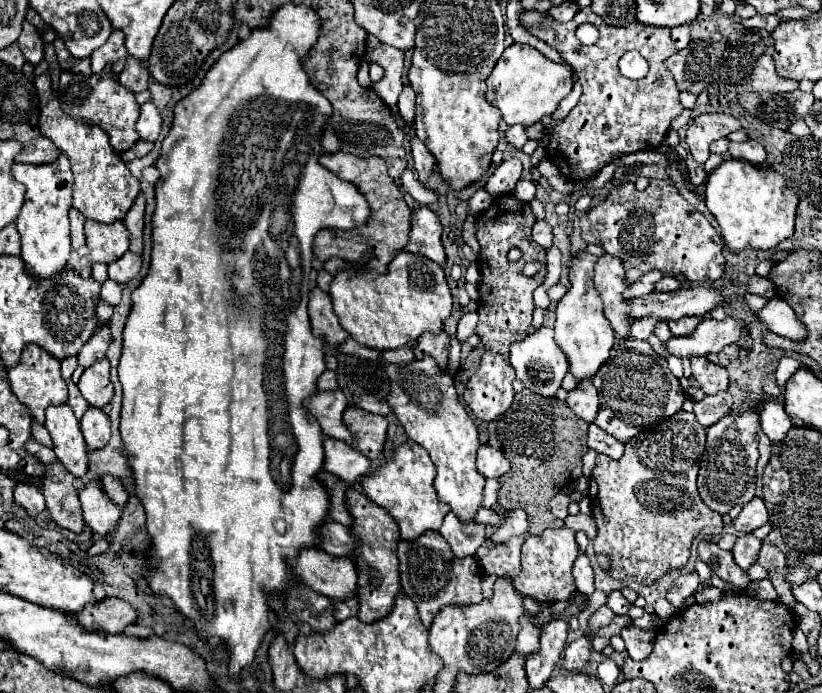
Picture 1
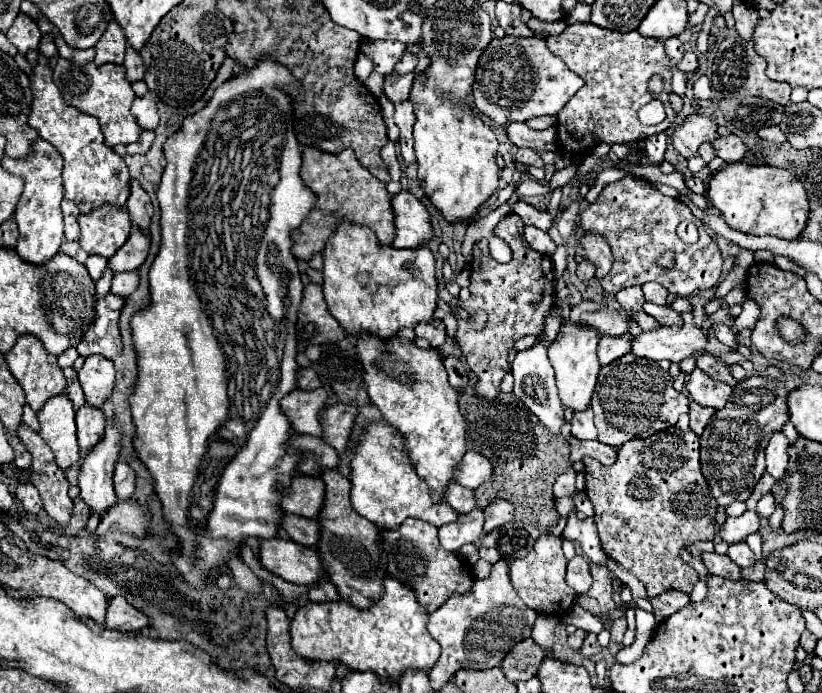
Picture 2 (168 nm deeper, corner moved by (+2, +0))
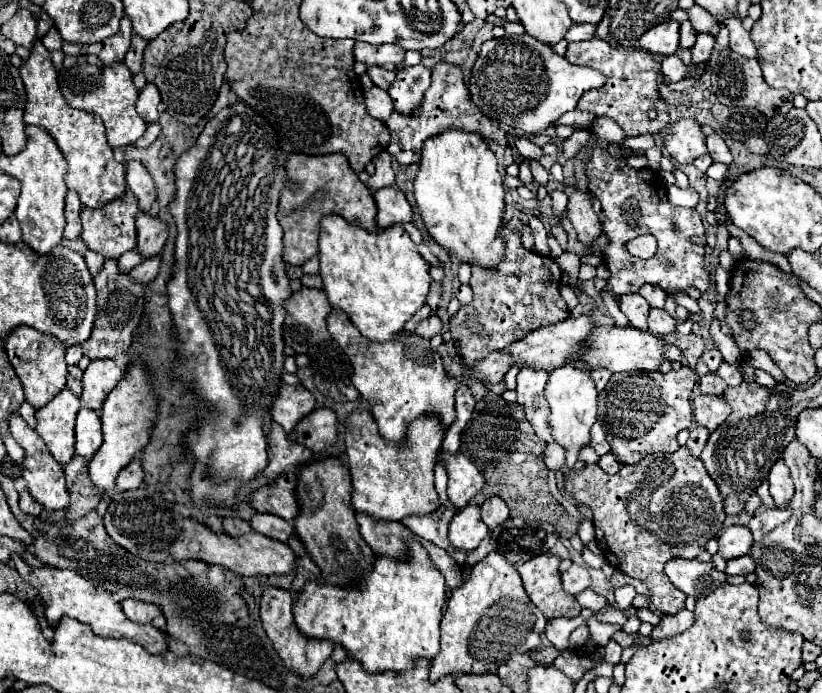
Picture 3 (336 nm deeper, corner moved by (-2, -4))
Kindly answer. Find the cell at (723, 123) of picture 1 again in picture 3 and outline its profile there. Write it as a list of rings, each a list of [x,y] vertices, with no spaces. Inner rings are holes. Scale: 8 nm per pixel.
[[[682,118],[670,126],[664,136],[664,146],[678,164],[690,164],[706,154],[704,140],[706,134],[702,132],[702,126],[694,118]]]

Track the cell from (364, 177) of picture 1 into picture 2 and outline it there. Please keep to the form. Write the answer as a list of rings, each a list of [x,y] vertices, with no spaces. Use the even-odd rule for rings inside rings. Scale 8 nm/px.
[[[304,148],[300,176],[304,184],[316,194],[316,204],[304,218],[304,222],[292,230],[292,252],[300,260],[310,260],[312,252],[322,252],[328,236],[336,230],[340,222],[352,222],[368,226],[382,246],[394,240],[394,216],[390,210],[390,194],[384,184],[374,178],[364,166],[358,164],[352,150],[340,154],[328,154],[318,148]]]

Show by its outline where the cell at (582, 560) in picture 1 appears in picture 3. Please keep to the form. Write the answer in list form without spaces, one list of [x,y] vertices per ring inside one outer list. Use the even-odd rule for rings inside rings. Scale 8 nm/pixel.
[[[572,564],[564,574],[562,574],[562,586],[568,594],[580,594],[582,590],[590,588],[592,584],[592,578],[590,578],[590,572],[588,568],[584,566],[578,566],[578,564]]]

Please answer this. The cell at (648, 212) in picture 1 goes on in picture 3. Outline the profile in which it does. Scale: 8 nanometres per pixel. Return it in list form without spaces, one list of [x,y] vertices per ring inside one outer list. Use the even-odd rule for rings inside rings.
[[[594,146],[592,158],[586,162],[588,168],[588,190],[602,202],[606,220],[602,222],[602,232],[608,234],[610,246],[606,252],[606,266],[610,270],[608,286],[614,294],[622,296],[628,292],[638,292],[644,284],[656,284],[668,294],[686,292],[688,288],[708,290],[710,272],[706,270],[706,248],[702,244],[690,242],[692,236],[704,236],[704,224],[696,208],[674,206],[666,198],[666,186],[658,172],[642,168],[630,168],[622,158],[612,158],[604,148]],[[640,234],[654,234],[658,240],[658,250],[652,258],[634,258],[626,250],[626,242]]]

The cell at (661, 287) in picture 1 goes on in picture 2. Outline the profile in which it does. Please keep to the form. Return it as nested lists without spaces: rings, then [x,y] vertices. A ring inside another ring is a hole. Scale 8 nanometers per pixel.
[[[648,282],[648,284],[642,286],[642,292],[644,292],[646,302],[654,302],[654,304],[660,304],[660,306],[666,304],[666,296],[668,296],[668,292],[666,292],[664,286],[660,286],[660,284],[656,284],[656,282]]]

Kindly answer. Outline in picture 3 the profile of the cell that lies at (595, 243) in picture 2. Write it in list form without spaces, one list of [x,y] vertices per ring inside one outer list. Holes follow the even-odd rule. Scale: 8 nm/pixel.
[[[578,190],[570,196],[566,212],[568,212],[568,220],[574,224],[578,232],[578,240],[584,244],[584,248],[590,248],[592,242],[602,234],[602,226],[598,222],[596,212],[592,210],[586,190]]]

